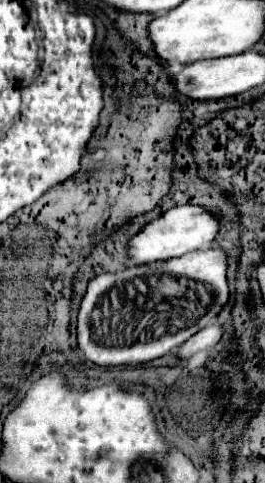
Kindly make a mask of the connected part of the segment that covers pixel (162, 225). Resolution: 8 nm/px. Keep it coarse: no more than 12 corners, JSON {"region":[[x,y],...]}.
{"region":[[179,205],[129,241],[129,265],[209,249],[219,217]]}

